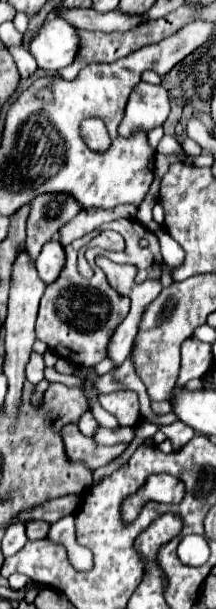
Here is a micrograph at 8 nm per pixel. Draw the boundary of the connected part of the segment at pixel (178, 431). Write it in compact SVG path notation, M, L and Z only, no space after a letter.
M180 421L170 423L170 425L162 425L160 431L162 431L170 441L172 441L174 449L184 447L184 445L194 437L194 429L188 427L188 425L184 425L184 423L180 423Z

